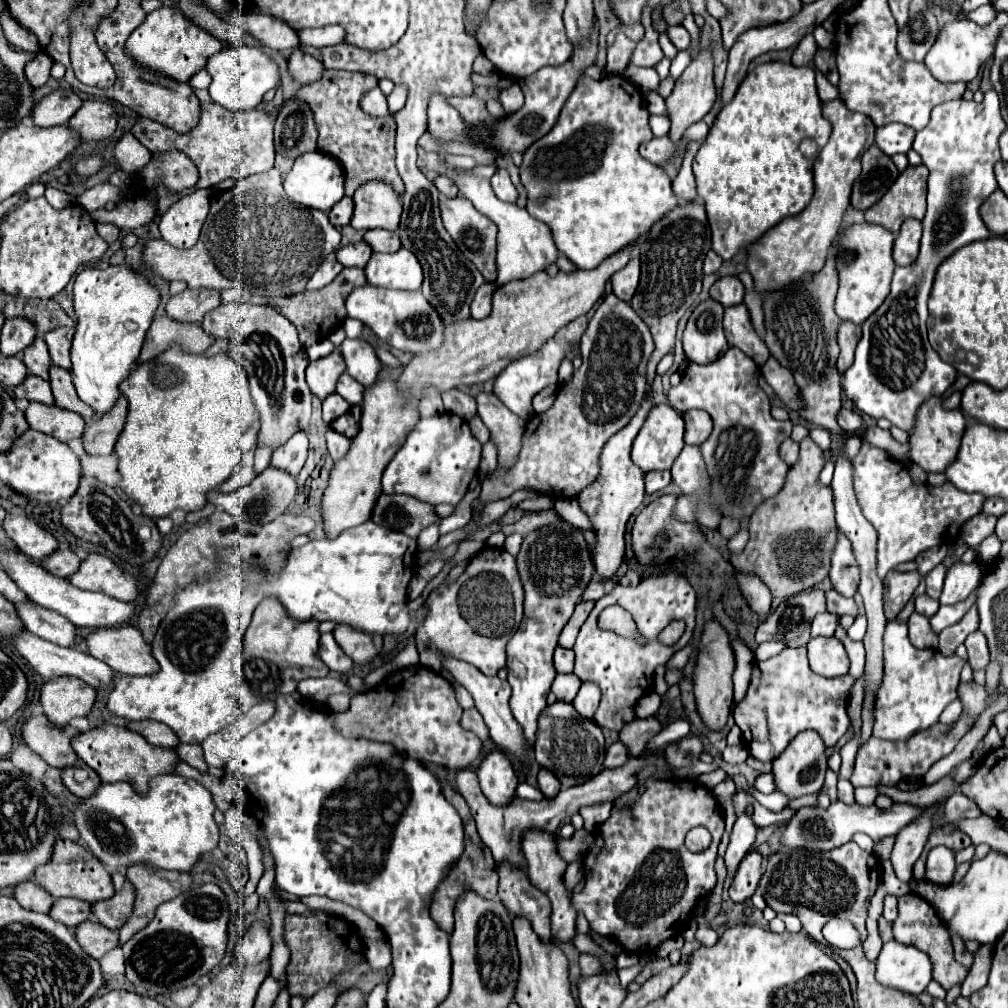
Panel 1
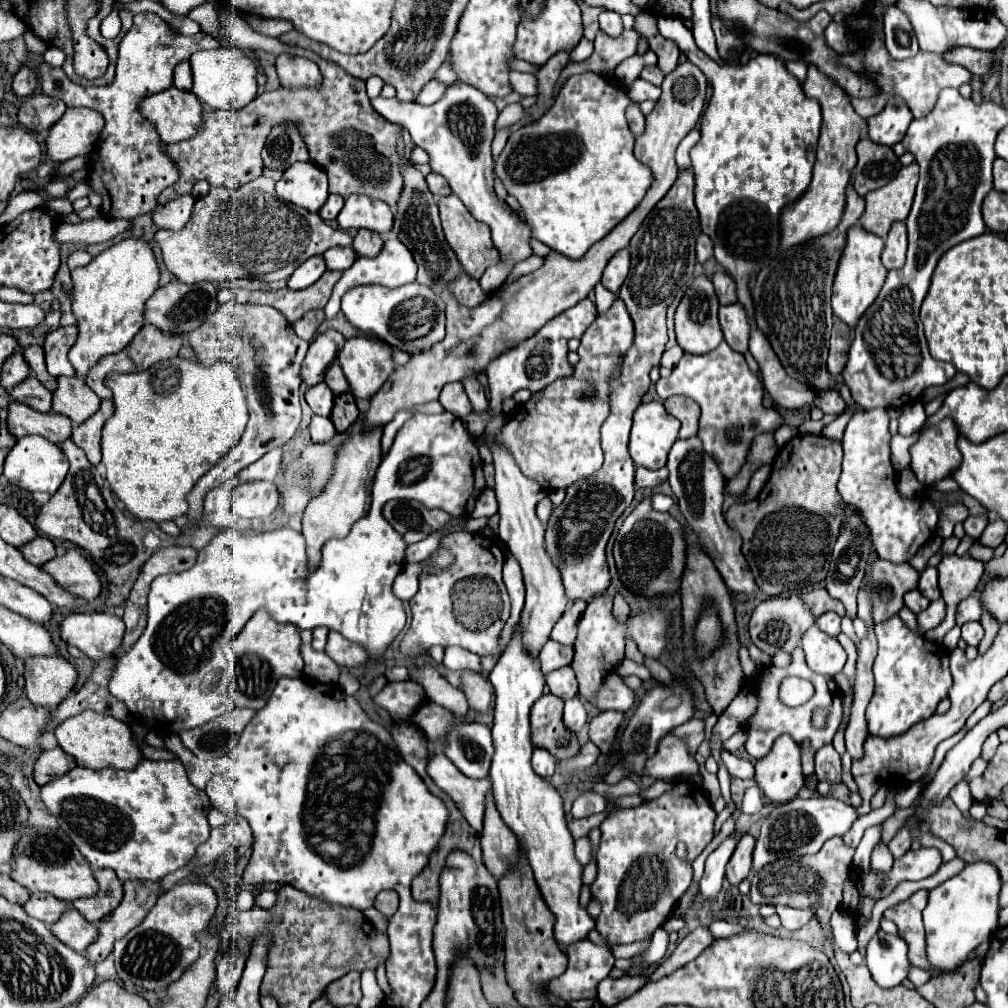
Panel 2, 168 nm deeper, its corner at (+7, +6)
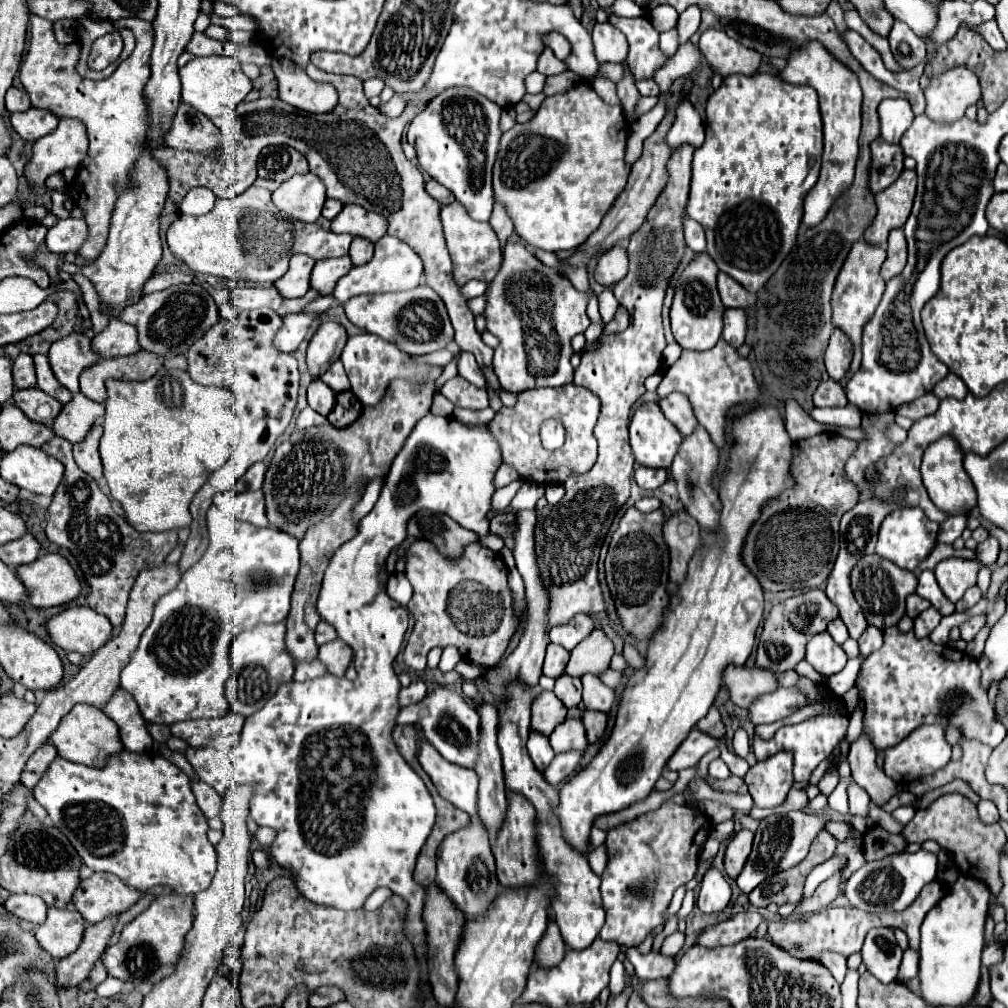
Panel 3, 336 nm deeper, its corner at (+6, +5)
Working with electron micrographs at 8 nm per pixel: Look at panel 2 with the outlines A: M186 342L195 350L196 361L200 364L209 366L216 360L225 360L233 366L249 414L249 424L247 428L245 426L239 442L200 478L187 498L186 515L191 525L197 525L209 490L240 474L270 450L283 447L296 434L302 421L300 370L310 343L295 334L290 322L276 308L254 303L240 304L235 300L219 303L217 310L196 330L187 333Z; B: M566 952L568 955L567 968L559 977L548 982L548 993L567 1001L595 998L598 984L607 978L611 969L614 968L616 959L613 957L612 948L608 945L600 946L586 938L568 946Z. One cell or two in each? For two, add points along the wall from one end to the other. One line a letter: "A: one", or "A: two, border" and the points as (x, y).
A: one
B: one

